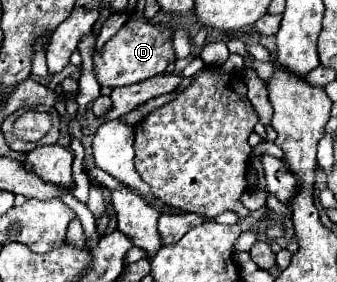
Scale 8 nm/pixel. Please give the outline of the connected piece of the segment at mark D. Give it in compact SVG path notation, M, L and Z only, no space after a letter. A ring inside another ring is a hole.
M147 19L127 21L99 51L93 49L93 71L99 85L121 87L163 75L167 65L177 59L173 49L173 29L163 23L149 23Z

